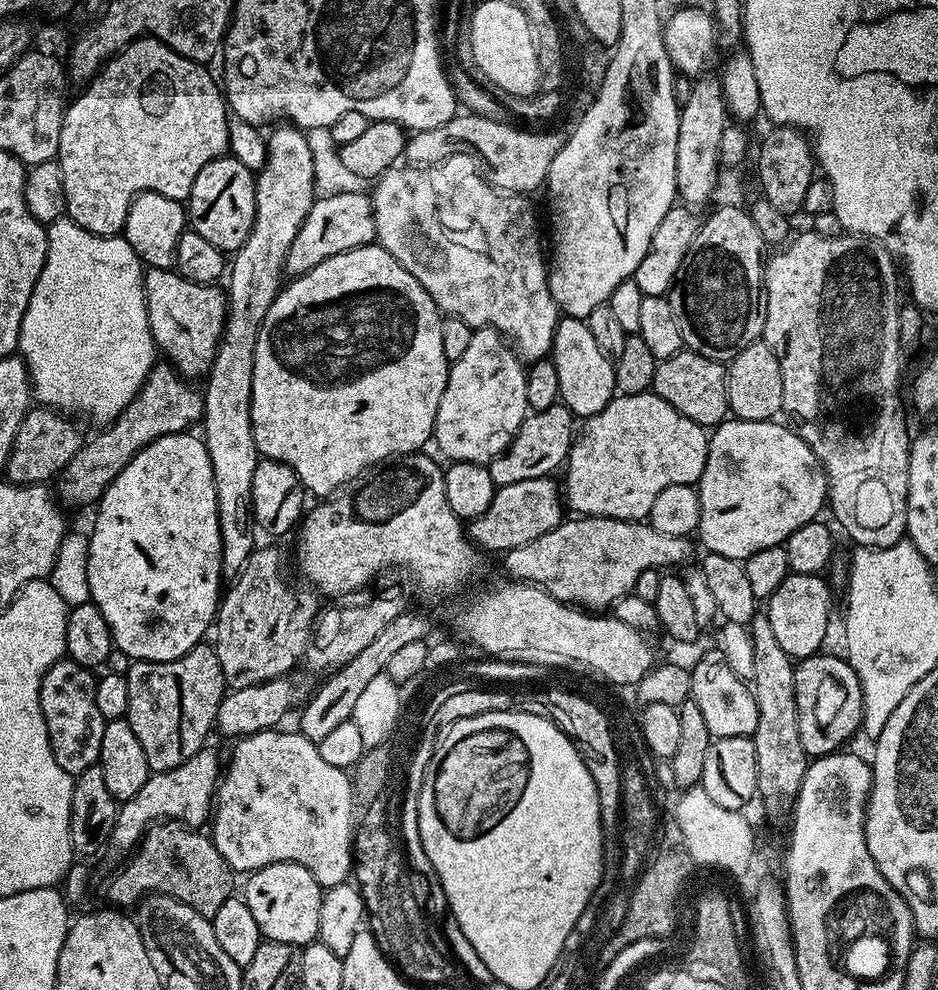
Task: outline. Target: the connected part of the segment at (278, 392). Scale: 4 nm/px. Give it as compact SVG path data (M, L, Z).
M373 242L364 245L363 248L355 248L349 252L342 254L334 254L334 258L326 258L326 262L318 262L318 266L314 266L314 270L310 270L306 274L289 279L287 283L280 289L280 293L272 300L270 310L266 310L266 318L262 322L262 326L258 330L258 338L254 346L254 386L252 387L252 429L254 430L254 442L256 443L257 453L263 459L277 460L286 466L290 466L290 470L294 470L294 474L298 474L300 483L304 485L309 493L312 492L316 498L327 498L343 489L345 486L351 485L357 478L363 477L369 470L391 461L393 458L416 454L421 451L420 448L424 443L433 439L432 431L436 425L436 415L438 414L438 402L442 402L442 390L446 390L446 378L448 377L448 369L450 361L446 358L446 354L442 350L442 326L440 321L442 313L436 307L436 303L430 298L430 294L426 294L426 290L422 290L422 286L418 282L418 278L414 278L414 274L410 274L410 270L402 267L396 259L381 248L379 243Z

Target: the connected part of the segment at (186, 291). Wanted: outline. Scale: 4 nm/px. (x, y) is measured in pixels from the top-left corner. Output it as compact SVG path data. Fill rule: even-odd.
M148 268L144 273L144 301L152 340L163 355L168 355L167 363L185 378L203 377L216 357L226 315L226 296L218 289L216 284L195 284L167 268Z

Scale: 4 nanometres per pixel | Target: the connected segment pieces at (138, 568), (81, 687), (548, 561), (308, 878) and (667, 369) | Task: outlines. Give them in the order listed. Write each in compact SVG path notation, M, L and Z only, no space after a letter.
M175 432L169 436L150 442L135 458L110 482L104 497L98 501L95 509L96 521L92 524L92 532L88 536L88 581L90 582L91 603L102 610L102 618L110 626L112 643L133 660L157 660L166 662L186 654L195 644L205 639L204 631L213 627L216 609L222 599L222 534L218 518L218 498L214 490L214 470L210 466L210 454L206 450L203 439L199 435L192 436L188 432Z
M63 658L46 670L41 682L40 705L50 738L50 750L54 750L56 764L73 778L89 770L100 759L102 730L106 722L94 703L97 679L93 669Z
M582 515L572 519L576 520L565 519L554 530L542 534L542 538L534 538L534 542L526 542L526 546L518 546L514 550L503 553L504 568L508 571L505 573L513 580L543 588L563 604L571 604L581 610L608 610L623 596L635 593L636 583L642 570L651 568L672 570L675 569L672 568L675 564L684 566L691 561L688 559L692 556L693 541L687 536L658 534L658 530L654 530L654 526L647 522Z
M268 864L245 880L248 881L244 884L242 898L246 906L250 906L250 914L254 914L258 921L258 930L264 940L303 946L317 939L322 889L306 866Z
M681 350L678 354L657 363L651 391L670 406L674 406L678 414L690 418L690 422L700 424L705 430L712 430L730 416L726 394L727 377L728 369L721 361L706 358L697 352Z

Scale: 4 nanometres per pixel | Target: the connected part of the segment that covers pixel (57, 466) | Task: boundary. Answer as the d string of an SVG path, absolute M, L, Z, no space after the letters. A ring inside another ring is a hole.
M43 406L29 407L27 414L14 434L12 449L8 455L6 476L14 484L48 484L55 481L60 471L78 454L82 435L76 429L77 421L61 414L54 408Z

